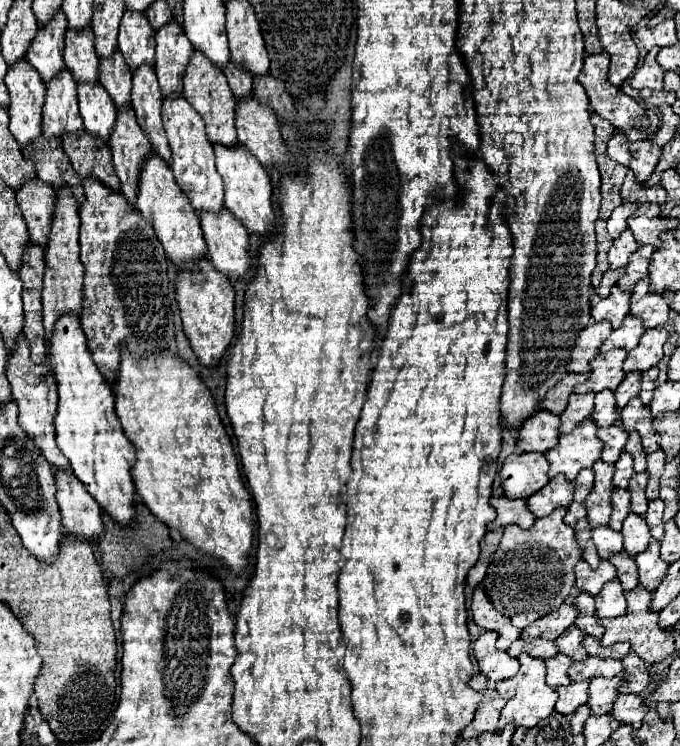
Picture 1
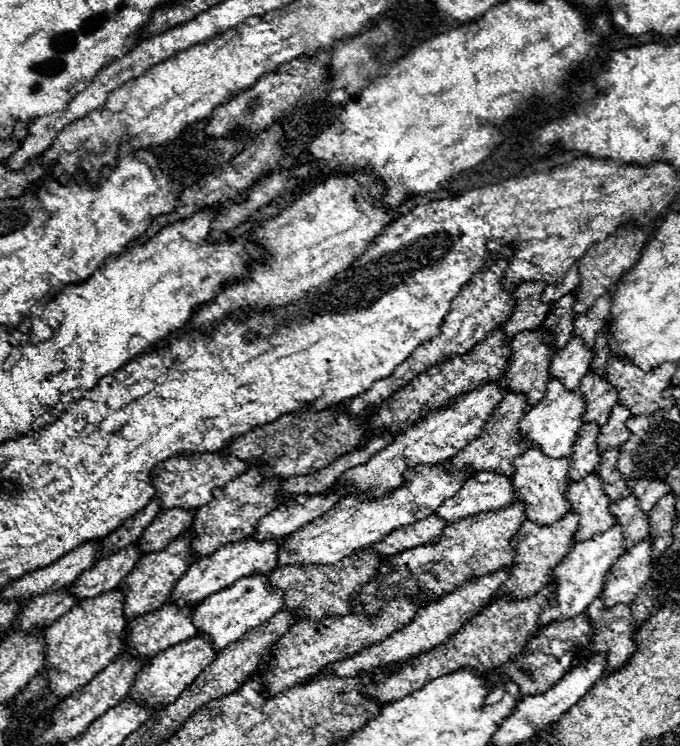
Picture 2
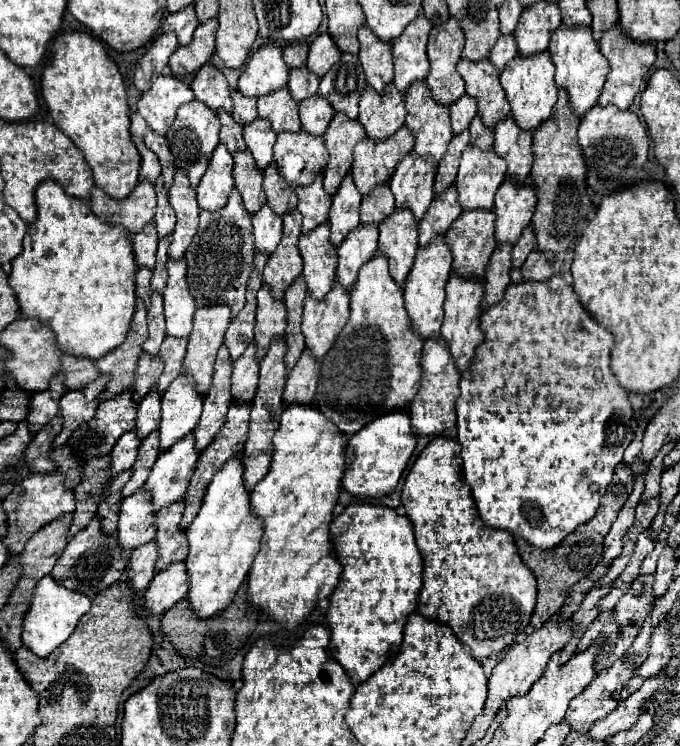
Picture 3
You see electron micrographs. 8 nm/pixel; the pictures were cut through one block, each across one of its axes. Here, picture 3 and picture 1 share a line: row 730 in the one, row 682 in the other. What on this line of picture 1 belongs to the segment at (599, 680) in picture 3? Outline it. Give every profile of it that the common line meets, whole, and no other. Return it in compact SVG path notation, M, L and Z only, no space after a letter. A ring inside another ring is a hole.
M572 682L556 690L558 690L558 702L554 704L554 712L558 714L572 714L580 704L588 700L588 682Z

